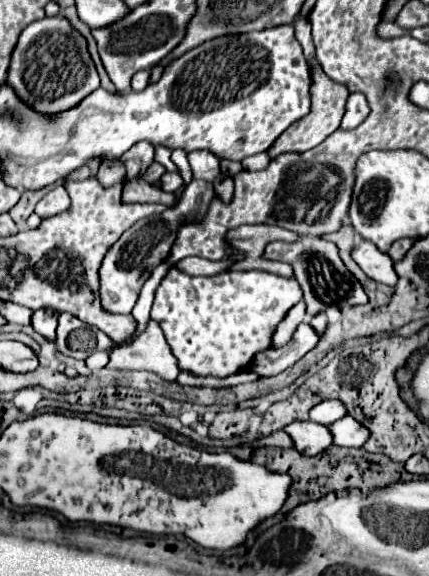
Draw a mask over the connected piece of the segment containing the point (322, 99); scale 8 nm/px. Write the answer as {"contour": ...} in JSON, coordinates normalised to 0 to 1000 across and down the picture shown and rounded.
{"contour":[[[730,108],[730,146],[725,146],[725,194],[702,205],[697,212],[688,212],[683,219],[674,219],[674,226],[664,226],[664,233],[655,233],[646,240],[646,247],[636,250],[636,257],[627,260],[627,271],[641,274],[660,264],[711,264],[711,260],[725,260],[734,257],[739,250],[748,250],[767,233],[776,233],[790,215],[795,215],[795,205],[804,198],[804,177],[809,177],[809,167],[814,167],[814,156],[776,139],[767,139],[753,122],[744,118],[739,108]]]}

